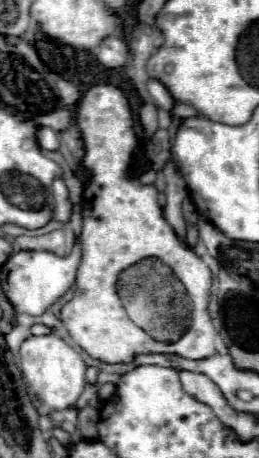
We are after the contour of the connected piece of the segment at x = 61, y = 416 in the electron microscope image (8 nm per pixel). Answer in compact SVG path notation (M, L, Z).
M75 407L68 409L58 409L50 414L54 426L61 427L66 432L72 434L75 430L78 410Z

